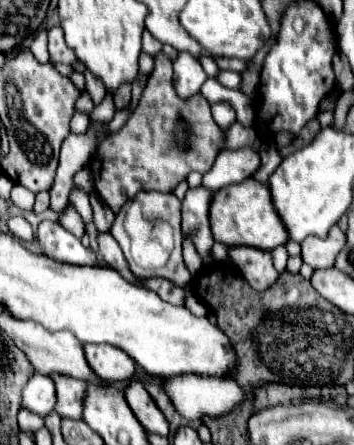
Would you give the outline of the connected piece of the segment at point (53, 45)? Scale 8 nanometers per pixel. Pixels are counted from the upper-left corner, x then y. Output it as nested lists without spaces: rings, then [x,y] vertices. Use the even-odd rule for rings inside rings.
[[[50,28],[48,30],[48,50],[50,50],[50,62],[54,64],[76,64],[78,58],[74,58],[74,52],[70,52],[70,48],[64,42],[62,36],[62,28]]]

